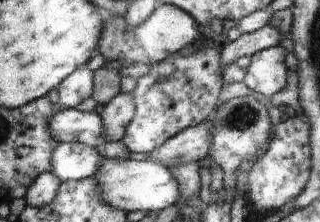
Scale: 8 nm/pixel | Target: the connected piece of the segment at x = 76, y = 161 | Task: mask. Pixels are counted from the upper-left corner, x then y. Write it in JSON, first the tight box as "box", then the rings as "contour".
{"box":[53,142,103,182],"contour":[[[81,142],[61,143],[53,153],[53,172],[61,182],[94,177],[103,156],[91,146]]]}

